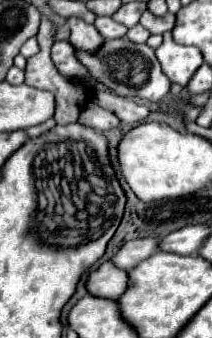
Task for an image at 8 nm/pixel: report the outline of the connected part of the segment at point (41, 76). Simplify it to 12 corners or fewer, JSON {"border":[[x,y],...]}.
{"border":[[43,17],[41,51],[27,59],[31,87],[55,95],[59,125],[79,121],[91,89],[51,61],[57,25]]}

